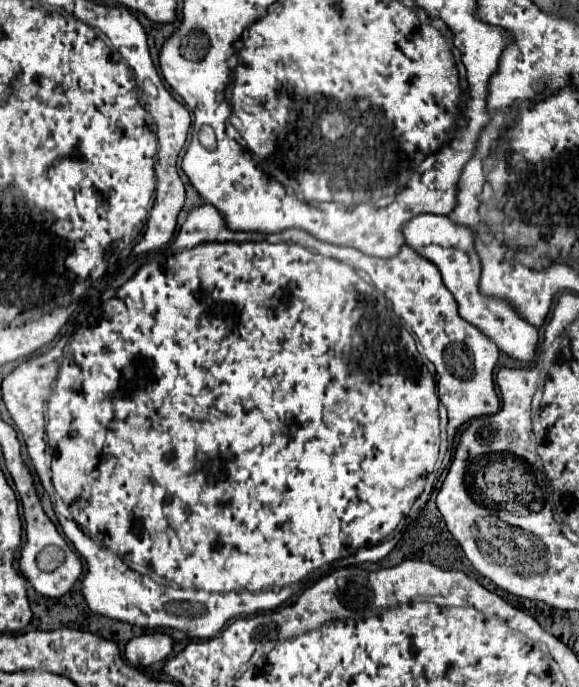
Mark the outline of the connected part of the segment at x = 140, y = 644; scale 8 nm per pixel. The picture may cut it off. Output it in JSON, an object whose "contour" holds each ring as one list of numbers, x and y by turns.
{"contour":[[144,633,140,637,132,637,126,643,124,657,134,667,148,667,152,663,164,661,172,651,172,639,166,633]]}

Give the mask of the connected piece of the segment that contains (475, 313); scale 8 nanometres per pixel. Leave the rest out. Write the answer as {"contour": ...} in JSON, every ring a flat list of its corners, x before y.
{"contour":[[422,213,422,215,414,217,410,223,404,223,402,235,404,235,404,241,408,247,412,247,424,259,436,263,436,267,442,273,444,285,448,287,448,291,454,295,454,299,458,303,458,313,464,321,478,327,488,339,492,339,496,343,496,347,504,355,508,355,520,363,526,363,526,365,530,365,534,361,534,353,538,347,538,331,530,323,526,323,524,319,514,315,516,313,514,307,508,305,506,301,484,297,478,293,480,259,474,249,474,233,468,227,456,225,448,217]]}

